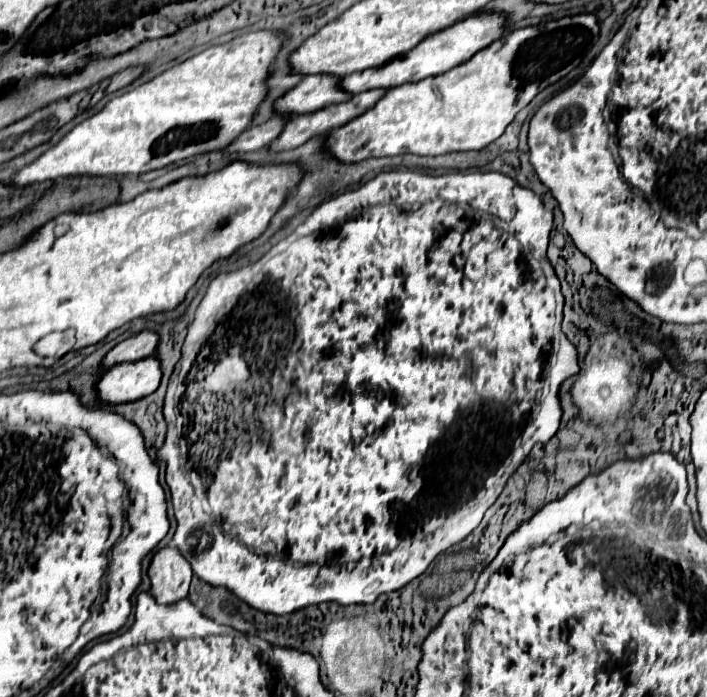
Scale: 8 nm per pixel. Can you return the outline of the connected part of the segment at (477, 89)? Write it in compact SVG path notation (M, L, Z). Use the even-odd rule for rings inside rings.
M593 13L513 29L447 73L393 87L365 115L333 129L327 135L329 151L345 163L399 155L407 149L415 155L479 151L493 143L539 91L571 73L599 33L601 21Z

